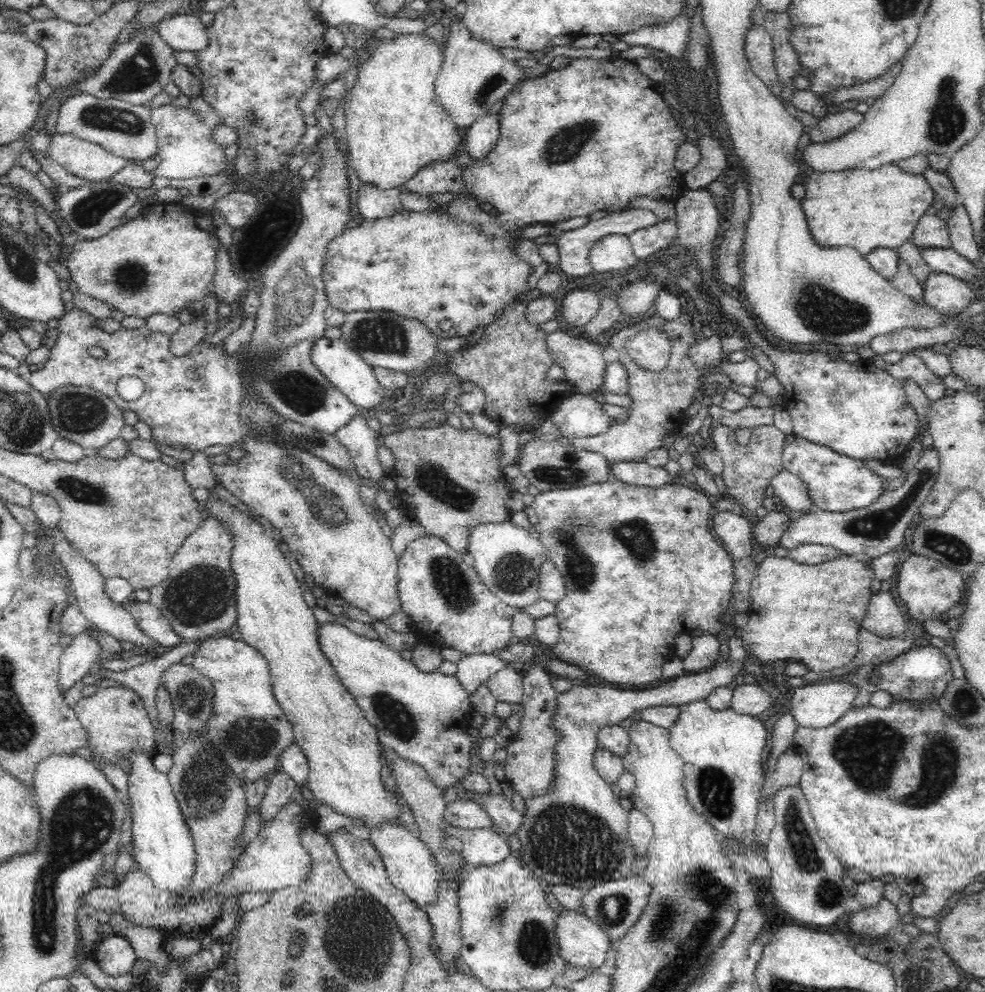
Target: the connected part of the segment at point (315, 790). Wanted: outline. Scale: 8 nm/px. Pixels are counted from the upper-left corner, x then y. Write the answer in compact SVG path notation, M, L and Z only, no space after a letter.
M211 493L204 502L204 516L221 518L226 525L230 525L230 533L234 534L230 565L233 566L234 578L237 581L235 607L238 614L238 631L242 635L241 639L258 649L269 662L274 697L292 723L294 742L302 747L306 755L309 765L308 789L317 801L330 806L334 812L350 818L361 818L366 828L374 828L383 821L401 824L396 793L386 790L380 777L383 762L380 760L382 744L378 740L378 733L322 652L318 644L317 618L314 610L302 597L302 584L298 583L292 573L289 563L279 550L279 544L266 534L261 524Z

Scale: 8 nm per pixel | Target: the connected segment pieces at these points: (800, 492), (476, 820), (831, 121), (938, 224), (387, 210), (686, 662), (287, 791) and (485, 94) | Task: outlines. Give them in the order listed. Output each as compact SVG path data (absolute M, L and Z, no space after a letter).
M786 469L778 472L770 485L774 488L774 493L784 507L792 512L801 512L802 515L814 513L817 511L815 504L812 503L806 484L800 480L800 477L794 476Z
M458 797L453 803L446 806L443 820L462 830L478 830L478 828L494 826L493 820L482 805L478 805L476 801Z
M846 109L839 113L828 113L810 130L810 143L820 144L842 138L864 120L864 113Z
M926 211L913 230L913 243L918 248L950 248L950 233L946 218L934 211Z
M362 182L357 195L357 207L361 212L361 218L364 219L383 219L404 210L398 188L382 190L377 186Z
M704 633L691 641L692 648L690 653L682 659L685 674L693 674L705 668L710 668L718 658L720 641L714 635Z
M282 771L272 774L266 781L266 794L259 806L259 819L263 826L274 820L278 810L290 802L292 792L296 790L296 781Z
M456 14L454 18L450 26L450 36L444 42L443 60L435 88L438 100L454 124L458 127L468 127L486 112L488 113L494 103L504 98L519 81L534 79L534 76L538 78L542 76L542 72L538 72L540 70L538 66L521 70L490 42L480 41L474 37L463 16L459 17Z

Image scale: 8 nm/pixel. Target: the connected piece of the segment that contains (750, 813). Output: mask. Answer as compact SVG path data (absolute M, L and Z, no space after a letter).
M706 699L680 705L681 711L673 725L668 726L670 746L683 761L684 789L686 799L694 811L714 827L724 839L736 839L744 847L752 847L756 832L757 806L761 788L765 781L764 763L766 748L770 745L768 723L756 717L736 712L732 707L723 711L713 711Z

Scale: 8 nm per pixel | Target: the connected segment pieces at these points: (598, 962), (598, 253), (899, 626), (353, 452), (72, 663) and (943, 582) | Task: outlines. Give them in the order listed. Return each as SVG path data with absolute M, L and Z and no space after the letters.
M564 909L555 917L554 934L558 951L568 964L588 972L600 971L612 942L608 934L585 914Z
M609 234L589 250L590 266L596 272L628 269L639 260L634 256L629 236Z
M876 589L868 600L862 627L880 638L898 638L907 630L906 620L889 591Z
M360 414L353 416L348 424L336 430L335 437L348 449L357 478L378 484L385 475L376 453L381 442L379 434L368 426L366 417Z
M85 630L73 638L68 647L63 649L59 664L58 682L63 694L66 694L78 680L88 675L92 664L101 656L102 649L94 633Z
M913 554L900 566L897 591L910 616L922 624L925 621L941 621L944 612L956 608L964 600L966 583L960 572L946 568L936 560Z

